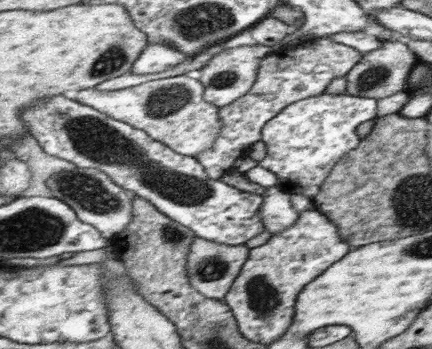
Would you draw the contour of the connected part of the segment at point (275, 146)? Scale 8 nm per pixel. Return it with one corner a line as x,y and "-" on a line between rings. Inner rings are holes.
347,93
319,94
299,100
287,106
282,113
263,126
263,143
266,155
258,166
273,173
278,180
277,188
287,194
305,195
313,199
319,194
319,185
325,181
333,165
359,145
357,127
377,113
375,98

